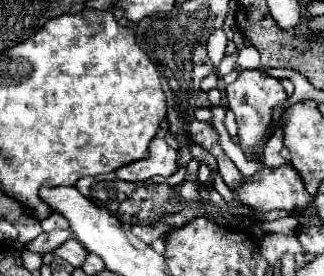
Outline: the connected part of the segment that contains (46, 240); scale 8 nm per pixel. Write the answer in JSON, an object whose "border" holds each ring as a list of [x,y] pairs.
{"border":[[[53,231],[53,233],[41,233],[37,239],[27,243],[27,249],[33,253],[51,253],[55,251],[59,245],[63,245],[67,239],[71,237],[71,231]]]}

